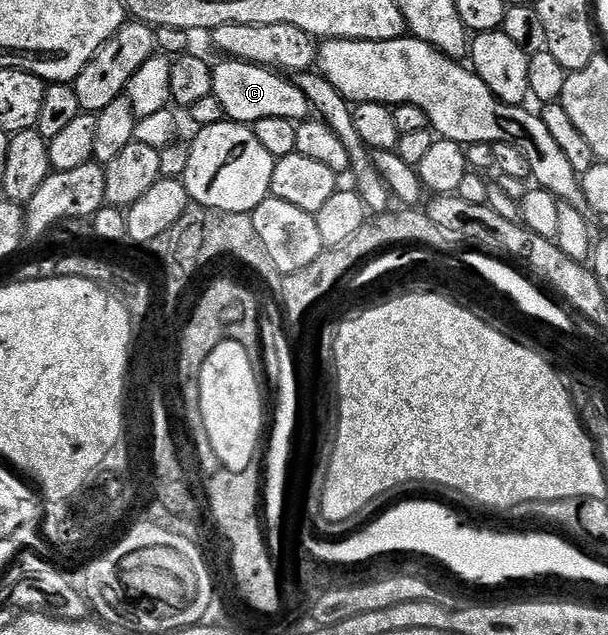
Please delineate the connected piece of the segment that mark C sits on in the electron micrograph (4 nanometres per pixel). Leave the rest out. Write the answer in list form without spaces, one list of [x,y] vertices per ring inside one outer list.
[[[224,59],[213,66],[212,95],[221,105],[223,114],[234,122],[253,125],[260,119],[278,118],[301,123],[309,118],[311,107],[297,84],[277,72],[246,61]]]

